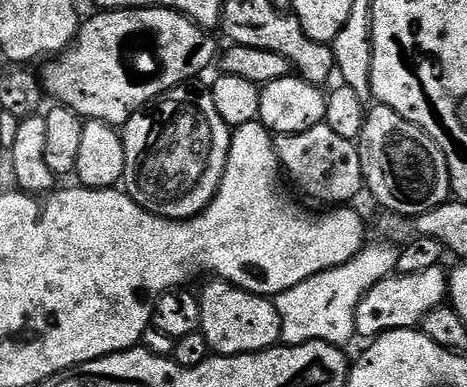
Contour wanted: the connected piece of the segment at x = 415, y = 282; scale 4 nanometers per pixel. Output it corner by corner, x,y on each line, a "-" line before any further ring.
438,266
422,270
420,274
394,274
383,282
371,286
355,310
356,335
376,338
384,332
417,328
431,314
431,310
442,307
449,295
449,277
446,269

